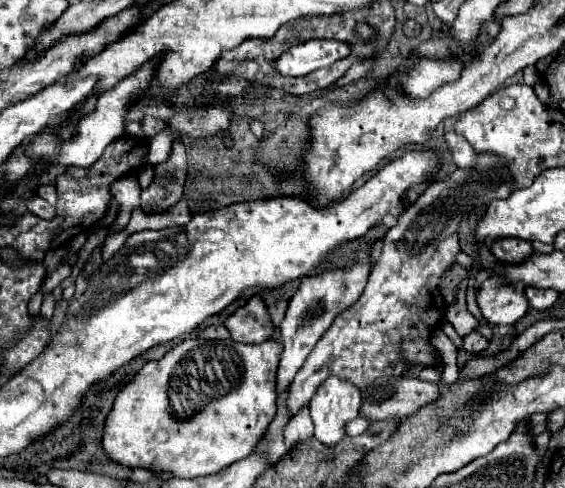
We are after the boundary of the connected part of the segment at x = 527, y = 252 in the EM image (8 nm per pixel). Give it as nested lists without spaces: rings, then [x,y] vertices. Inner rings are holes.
[[[499,238],[499,242],[491,244],[491,252],[501,262],[517,264],[533,254],[533,246],[531,242],[521,240],[521,238]]]

